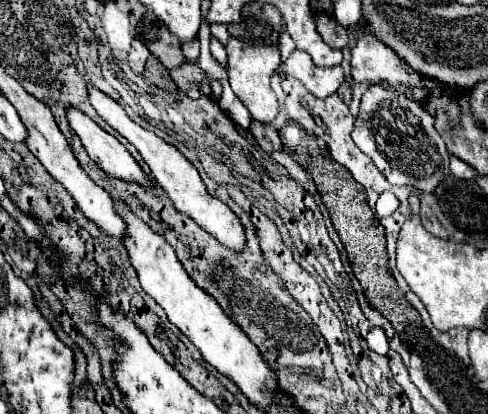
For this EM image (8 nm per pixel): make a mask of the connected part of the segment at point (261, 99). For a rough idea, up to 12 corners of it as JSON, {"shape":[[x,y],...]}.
{"shape":[[227,43],[227,73],[251,117],[271,123],[277,45]]}

